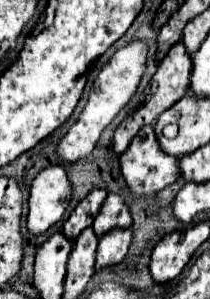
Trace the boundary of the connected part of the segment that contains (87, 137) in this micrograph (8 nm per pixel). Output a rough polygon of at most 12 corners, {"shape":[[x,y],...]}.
{"shape":[[118,49],[102,67],[78,121],[56,147],[86,157],[136,93],[148,49]]}

